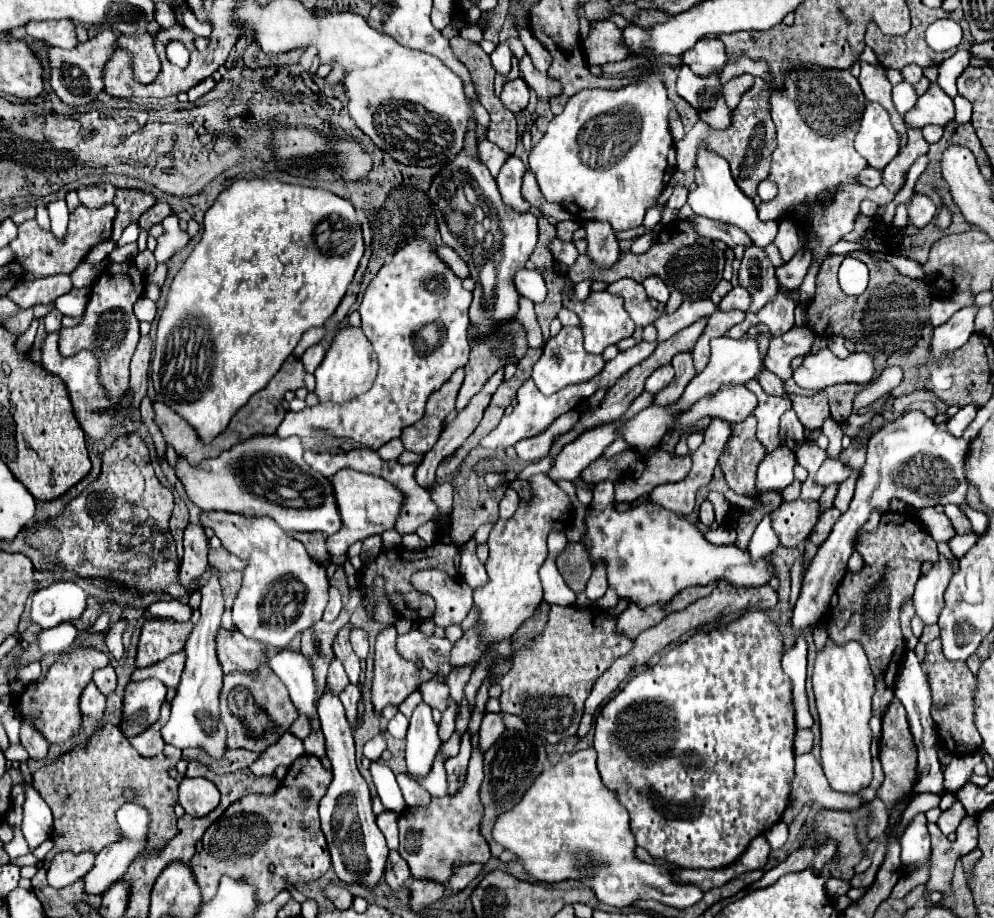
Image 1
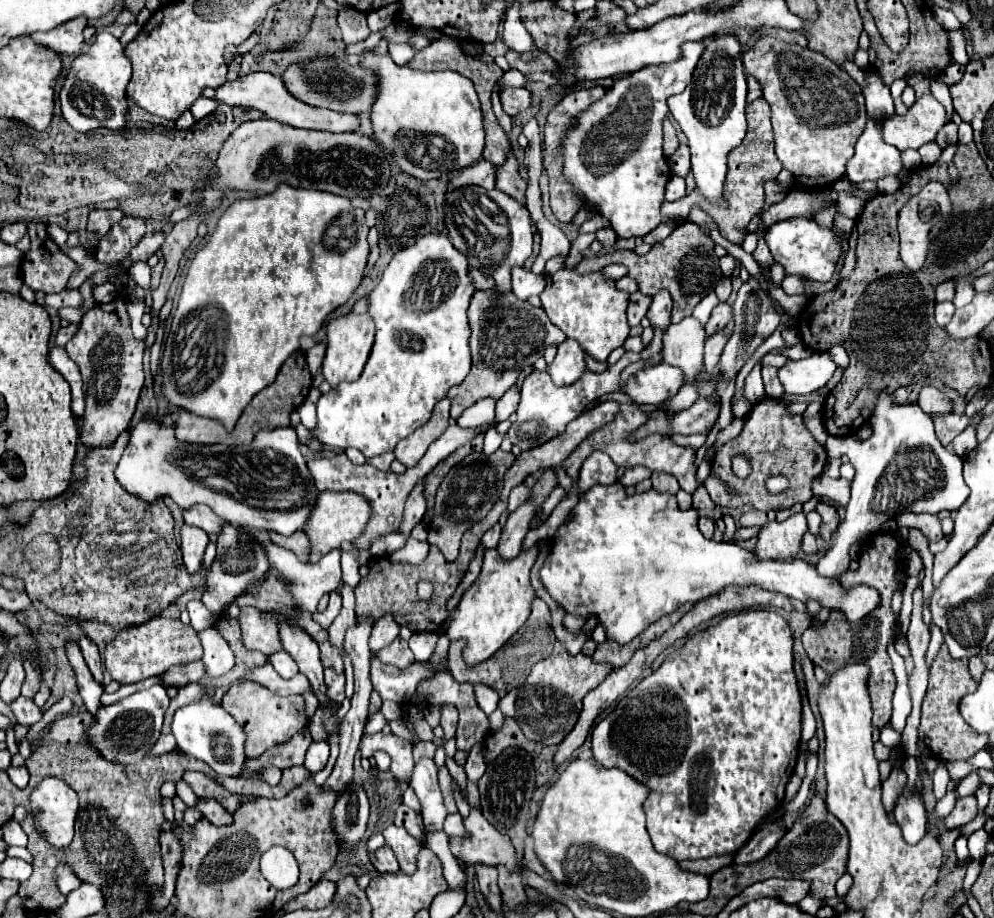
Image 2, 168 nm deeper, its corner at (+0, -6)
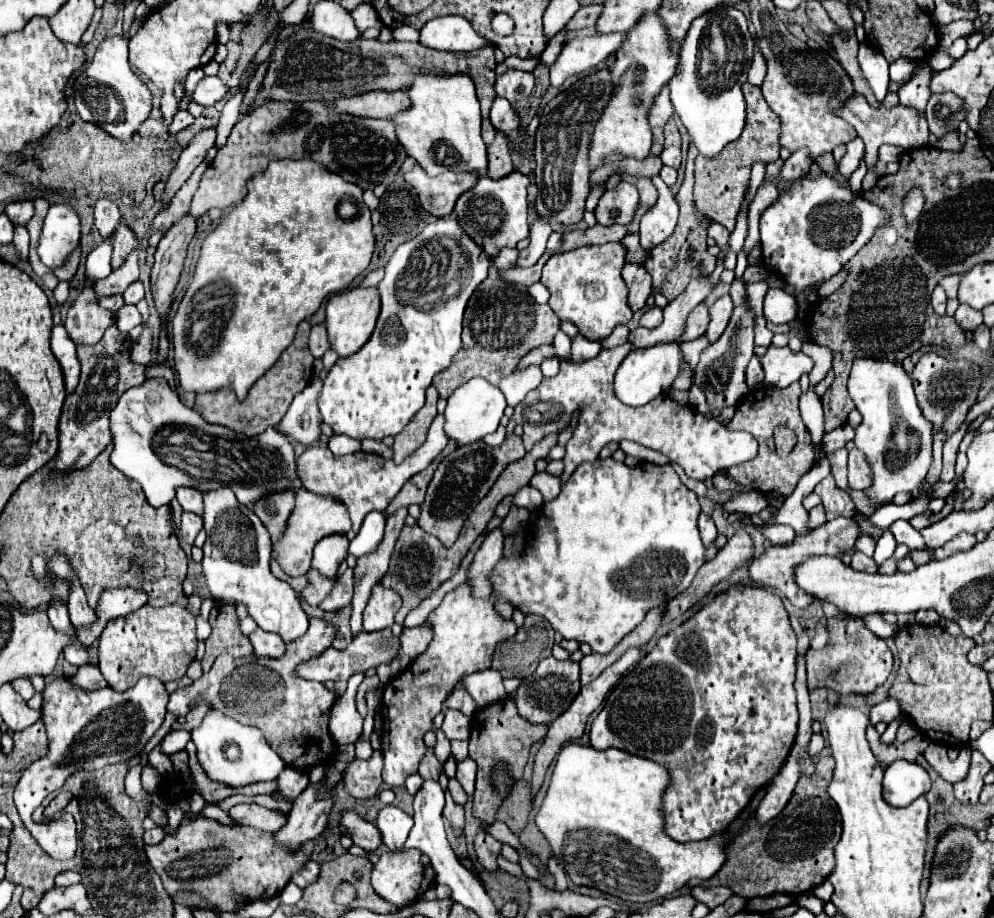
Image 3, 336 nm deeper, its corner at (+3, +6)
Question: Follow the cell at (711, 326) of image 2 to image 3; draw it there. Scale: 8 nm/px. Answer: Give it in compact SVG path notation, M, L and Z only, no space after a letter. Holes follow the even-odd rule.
M700 304L696 306L692 312L690 312L690 318L686 320L686 330L682 332L682 342L688 342L688 340L694 340L698 336L702 336L708 328L708 306L706 304Z

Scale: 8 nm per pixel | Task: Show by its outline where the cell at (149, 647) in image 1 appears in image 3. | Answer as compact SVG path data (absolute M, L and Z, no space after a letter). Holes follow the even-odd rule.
M150 604L140 610L112 620L102 636L98 646L100 672L104 674L112 690L128 690L142 676L156 676L164 684L176 678L182 678L196 656L196 620L182 606L164 606L154 608Z

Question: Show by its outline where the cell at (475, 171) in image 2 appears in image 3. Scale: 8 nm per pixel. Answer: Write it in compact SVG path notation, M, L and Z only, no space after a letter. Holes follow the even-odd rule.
M418 164L404 174L404 180L414 186L420 204L426 212L430 212L434 218L442 218L452 214L454 202L464 194L466 190L472 190L478 182L478 174L456 174L456 172L444 172L436 178L430 178Z

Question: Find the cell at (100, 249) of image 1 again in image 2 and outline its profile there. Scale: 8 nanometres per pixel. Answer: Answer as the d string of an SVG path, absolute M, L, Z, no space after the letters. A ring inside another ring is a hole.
M41 222L41 228L31 236L31 250L25 254L21 272L23 282L31 290L41 292L59 292L67 286L69 278L77 272L77 264L65 256L59 246L49 238L47 226Z

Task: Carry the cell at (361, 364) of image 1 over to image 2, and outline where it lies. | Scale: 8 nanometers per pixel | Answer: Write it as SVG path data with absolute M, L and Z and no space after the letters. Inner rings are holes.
M347 314L331 320L327 324L327 354L323 360L323 376L331 384L331 388L337 388L341 382L353 382L361 376L363 366L369 358L371 346L373 346L373 334L375 326L367 314Z

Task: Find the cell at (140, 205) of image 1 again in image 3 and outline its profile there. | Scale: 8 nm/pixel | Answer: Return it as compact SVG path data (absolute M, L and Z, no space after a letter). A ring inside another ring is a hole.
M120 224L116 228L116 232L112 234L114 236L114 252L112 252L112 268L120 268L124 262L126 262L126 256L130 252L136 250L138 246L138 240L134 236L134 232L126 226L126 224Z

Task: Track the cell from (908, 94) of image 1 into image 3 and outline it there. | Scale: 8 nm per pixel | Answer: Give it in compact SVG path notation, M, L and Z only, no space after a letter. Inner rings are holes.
M900 58L900 60L894 61L889 66L890 80L894 82L904 82L904 80L910 78L912 70L914 70L914 62Z

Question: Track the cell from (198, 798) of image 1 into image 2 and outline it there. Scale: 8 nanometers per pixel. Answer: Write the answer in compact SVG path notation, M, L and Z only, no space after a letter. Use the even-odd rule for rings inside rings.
M197 798L197 804L193 808L199 810L203 814L203 818L207 818L215 826L223 826L233 820L231 814L215 798Z

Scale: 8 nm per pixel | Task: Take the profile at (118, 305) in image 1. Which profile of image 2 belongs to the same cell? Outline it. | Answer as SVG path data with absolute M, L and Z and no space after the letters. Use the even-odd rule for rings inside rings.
M117 292L117 296L111 302L97 304L93 310L89 310L81 320L81 330L69 340L65 350L69 358L79 366L81 376L83 376L83 386L85 386L85 416L83 416L83 428L81 428L81 442L93 448L109 446L129 426L143 380L145 380L145 374L143 374L145 342L135 340L131 334L131 320L127 316L125 294Z

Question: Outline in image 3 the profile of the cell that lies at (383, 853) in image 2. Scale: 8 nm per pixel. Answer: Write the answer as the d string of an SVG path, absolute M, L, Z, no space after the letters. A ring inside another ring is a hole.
M346 812L340 818L340 834L352 838L352 842L364 850L376 850L382 844L380 832L374 824L366 822L362 816L354 812Z

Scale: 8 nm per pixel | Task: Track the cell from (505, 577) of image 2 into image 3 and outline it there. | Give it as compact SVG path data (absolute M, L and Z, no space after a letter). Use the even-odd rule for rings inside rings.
M460 584L448 592L442 604L428 616L426 624L434 632L426 652L390 680L382 694L382 780L388 788L402 786L410 774L418 772L420 760L426 754L424 734L432 730L432 718L442 710L454 686L472 672L488 670L496 644L516 634L514 622L500 618L490 600L472 598L468 584Z

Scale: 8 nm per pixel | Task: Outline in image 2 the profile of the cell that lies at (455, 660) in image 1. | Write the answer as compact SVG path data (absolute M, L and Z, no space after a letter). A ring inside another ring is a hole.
M371 656L371 682L373 690L381 694L381 700L393 700L397 704L409 702L411 694L415 692L417 684L421 680L429 680L439 672L447 672L449 664L443 662L443 668L437 668L437 664L427 662L413 662L405 670L377 662L375 656Z

